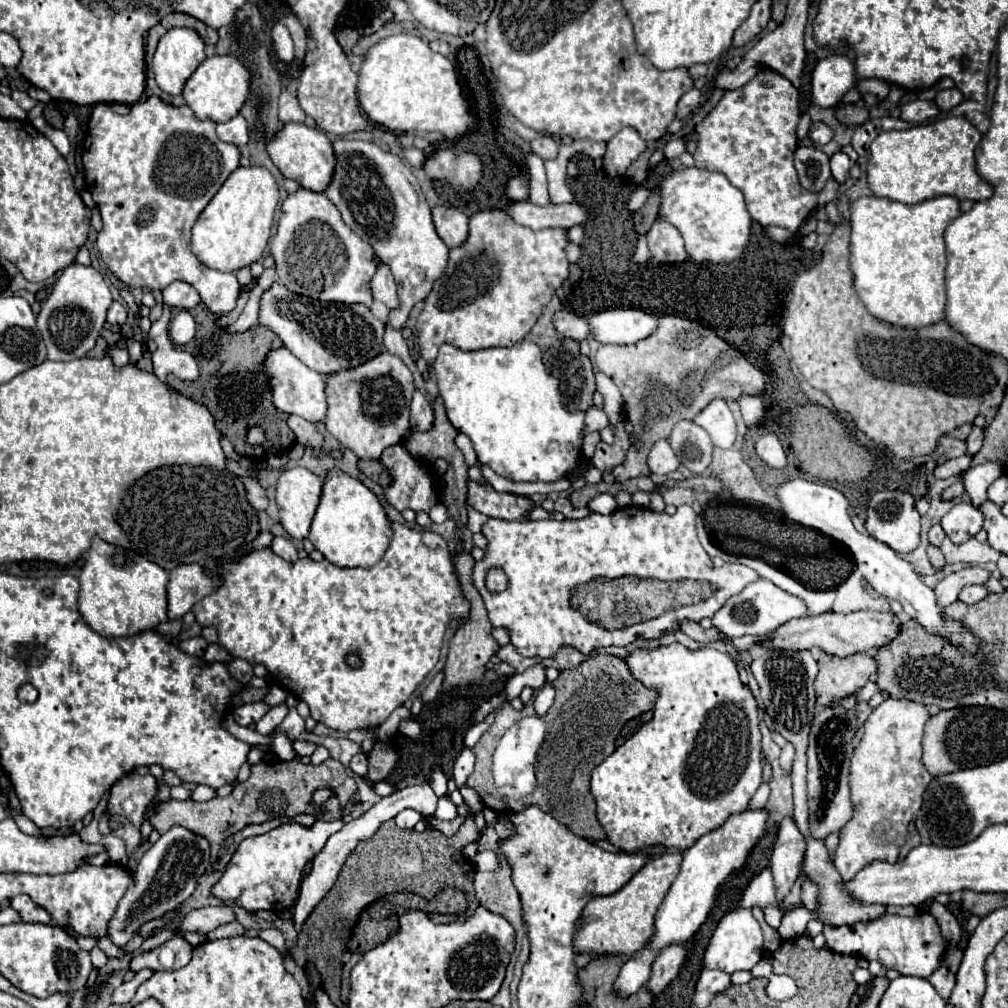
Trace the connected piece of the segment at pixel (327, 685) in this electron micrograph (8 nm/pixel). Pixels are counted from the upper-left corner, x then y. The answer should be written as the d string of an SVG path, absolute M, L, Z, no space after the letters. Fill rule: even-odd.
M390 523L392 529L392 541L388 543L386 553L382 555L382 559L372 565L372 567L352 567L352 569L338 569L334 567L330 561L310 561L310 559L300 559L296 563L288 563L284 559L280 559L272 549L262 549L262 551L252 551L246 557L242 557L236 563L228 563L226 567L222 567L224 573L224 583L210 595L206 595L198 605L192 607L192 611L196 613L196 619L202 627L206 625L214 625L218 629L218 643L222 647L226 647L234 657L242 657L246 661L250 661L252 665L256 663L264 663L270 677L274 679L274 683L280 683L284 689L288 689L290 693L296 693L298 699L306 701L312 713L312 719L316 719L318 723L324 723L326 727L334 729L334 731L354 731L354 729L372 729L376 725L382 725L390 713L404 705L414 691L418 689L418 685L428 677L428 673L434 669L434 665L438 663L438 651L442 645L442 639L446 635L446 627L450 621L456 621L456 625L464 625L468 623L468 613L470 613L470 601L464 597L462 587L460 587L460 579L456 573L456 567L452 563L452 555L448 551L448 543L442 535L428 531L428 529L412 529L408 525L402 523ZM358 651L362 665L360 667L350 667L346 663L346 657L350 653Z

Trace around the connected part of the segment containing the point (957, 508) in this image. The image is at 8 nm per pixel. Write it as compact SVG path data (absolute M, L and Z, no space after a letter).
M958 503L954 505L944 517L942 517L942 529L950 537L952 543L960 545L966 543L970 537L974 537L984 523L984 513L970 503Z

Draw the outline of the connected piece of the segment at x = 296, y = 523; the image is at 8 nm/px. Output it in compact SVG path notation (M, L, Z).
M304 467L284 469L278 487L276 503L280 509L280 523L292 539L306 539L310 523L322 497L322 479Z

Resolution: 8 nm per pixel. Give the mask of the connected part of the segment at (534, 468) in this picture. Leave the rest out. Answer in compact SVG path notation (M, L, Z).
M522 339L512 347L480 351L462 351L454 345L442 345L434 361L434 371L450 423L470 437L478 461L488 465L494 473L512 481L558 481L580 465L586 413L570 413L562 407L560 379L546 367L544 349L536 343Z

